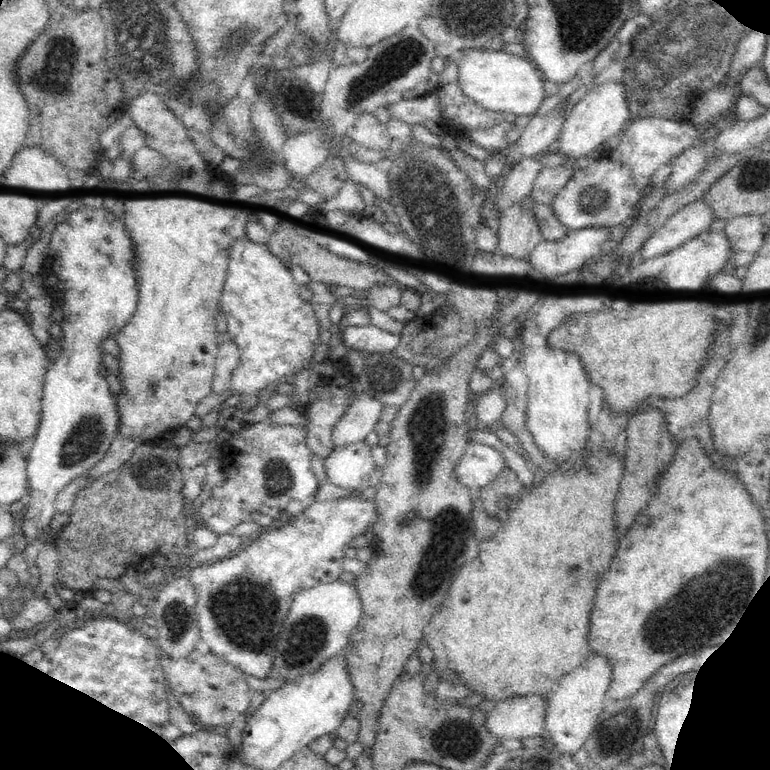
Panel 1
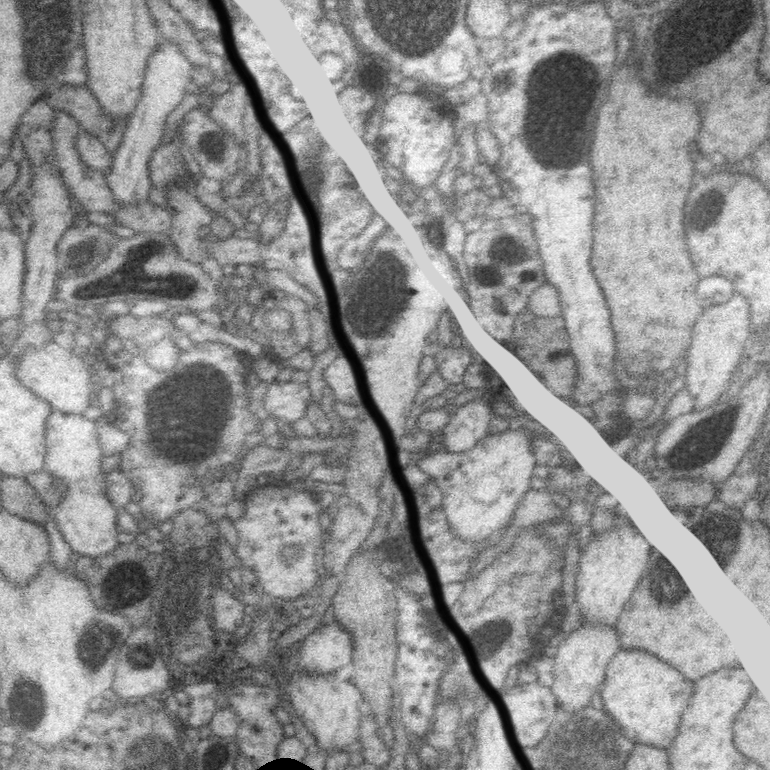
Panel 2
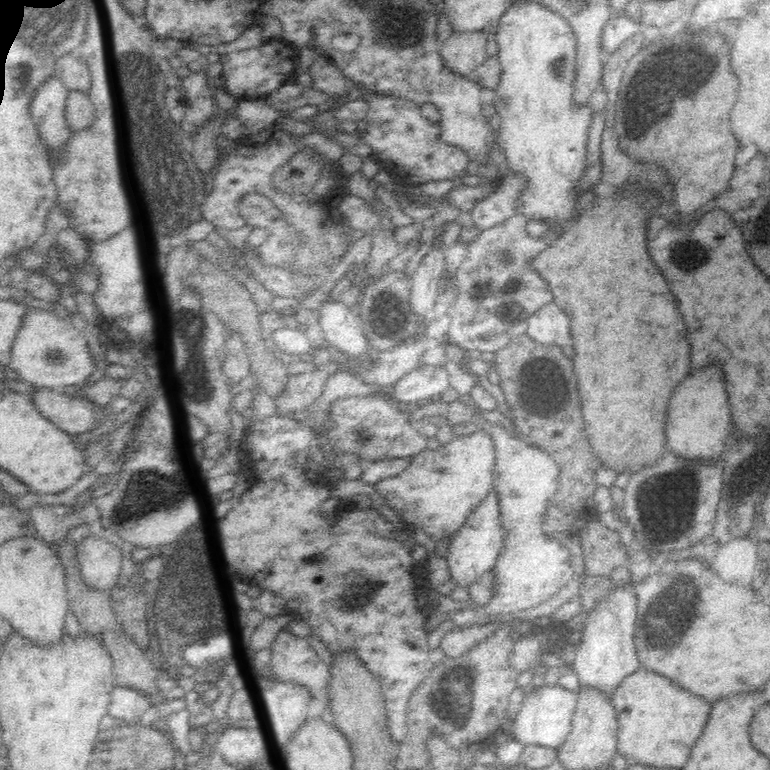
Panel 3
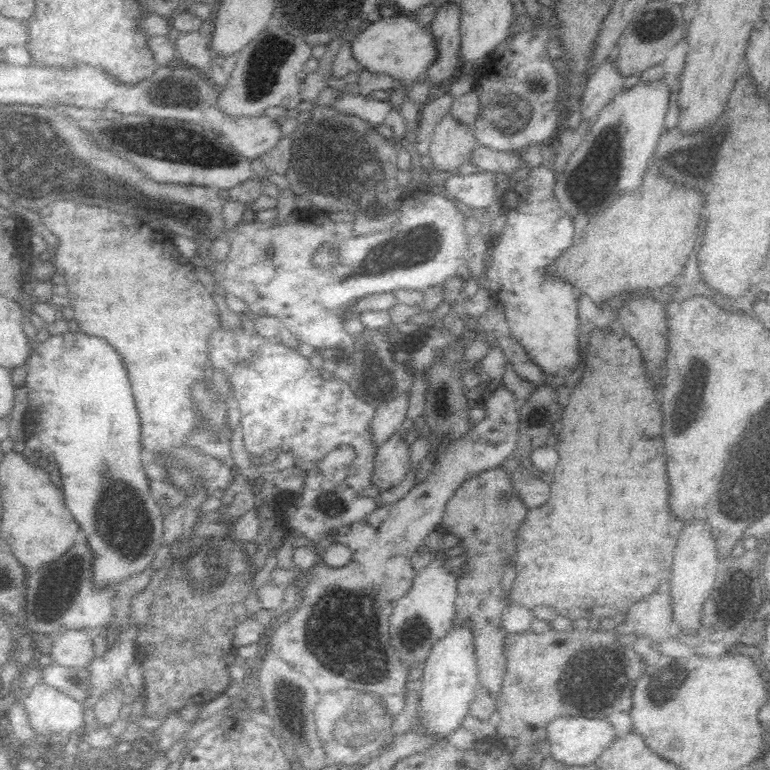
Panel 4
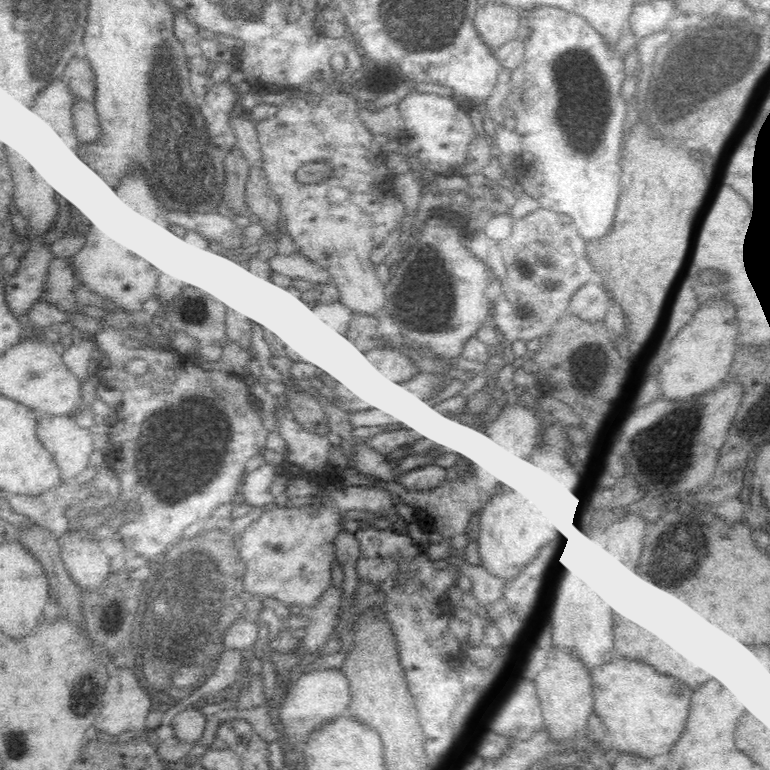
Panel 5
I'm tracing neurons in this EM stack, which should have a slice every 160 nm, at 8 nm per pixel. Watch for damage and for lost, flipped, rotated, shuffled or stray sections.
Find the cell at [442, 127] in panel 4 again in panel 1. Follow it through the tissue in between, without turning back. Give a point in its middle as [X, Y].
[518, 230]

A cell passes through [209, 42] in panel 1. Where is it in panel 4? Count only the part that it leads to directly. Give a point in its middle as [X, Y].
[84, 16]

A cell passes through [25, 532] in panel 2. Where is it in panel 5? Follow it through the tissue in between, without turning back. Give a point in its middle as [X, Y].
[9, 580]

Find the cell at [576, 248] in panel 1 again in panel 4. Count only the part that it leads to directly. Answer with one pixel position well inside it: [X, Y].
[478, 191]

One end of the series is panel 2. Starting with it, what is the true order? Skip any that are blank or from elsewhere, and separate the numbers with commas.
2, 5, 3, 4, 1

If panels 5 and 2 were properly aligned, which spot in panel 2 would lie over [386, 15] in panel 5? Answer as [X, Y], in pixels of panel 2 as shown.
[372, 17]

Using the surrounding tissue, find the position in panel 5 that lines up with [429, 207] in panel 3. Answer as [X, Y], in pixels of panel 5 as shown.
[462, 195]

